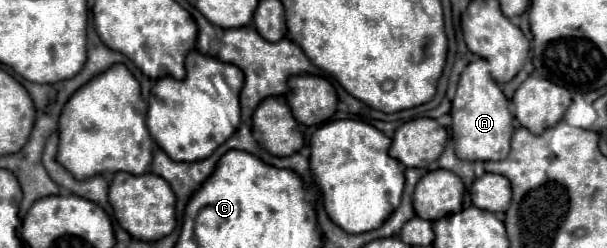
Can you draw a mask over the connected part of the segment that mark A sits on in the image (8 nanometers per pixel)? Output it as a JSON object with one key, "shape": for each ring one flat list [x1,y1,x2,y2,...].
{"shape":[[486,59,470,63,462,75,452,101,452,139,456,155,464,161,502,161,510,153,510,139,514,133,512,113,508,109,508,99,500,91,498,83,488,71]]}

